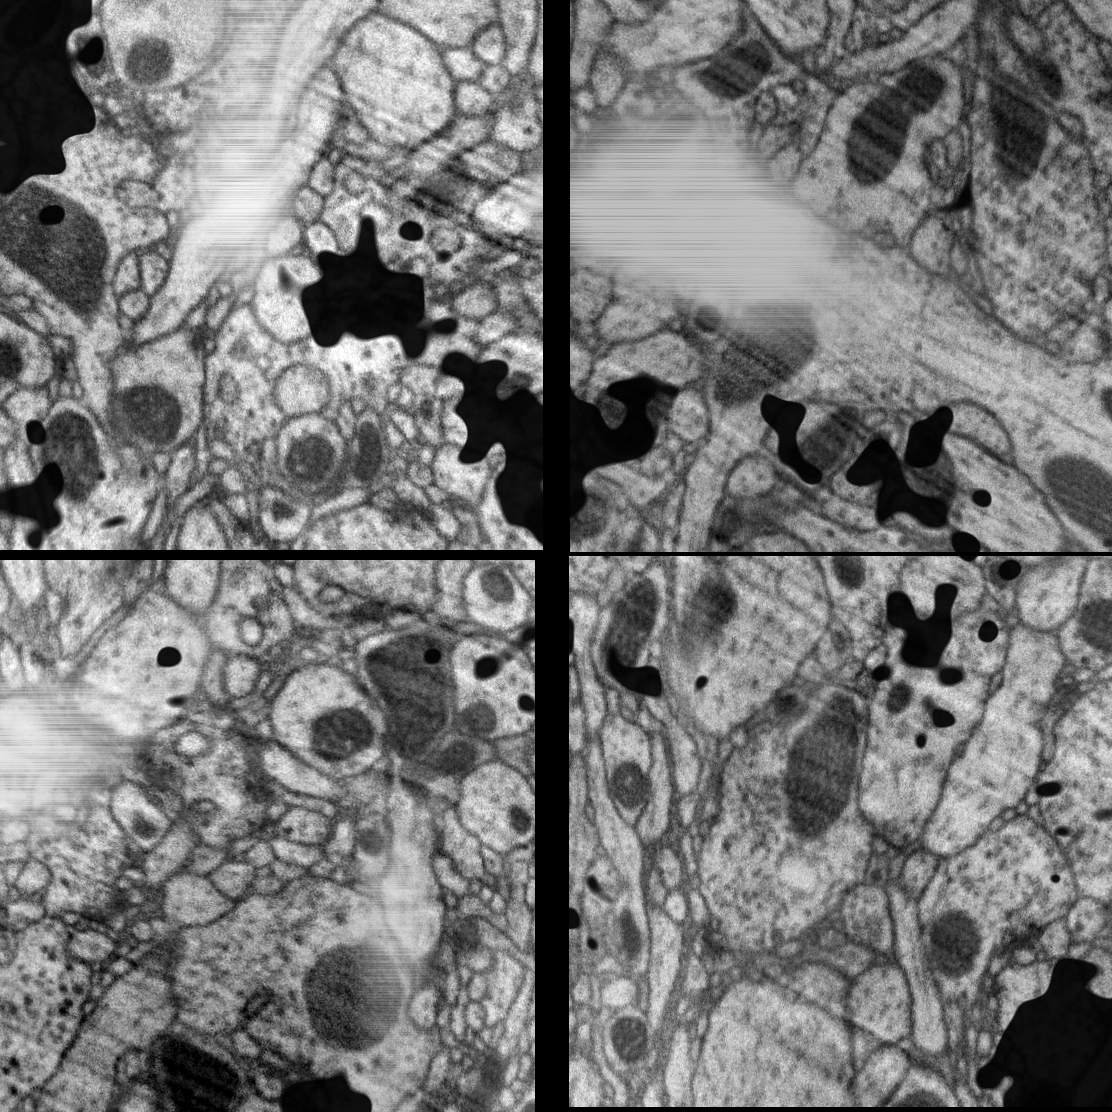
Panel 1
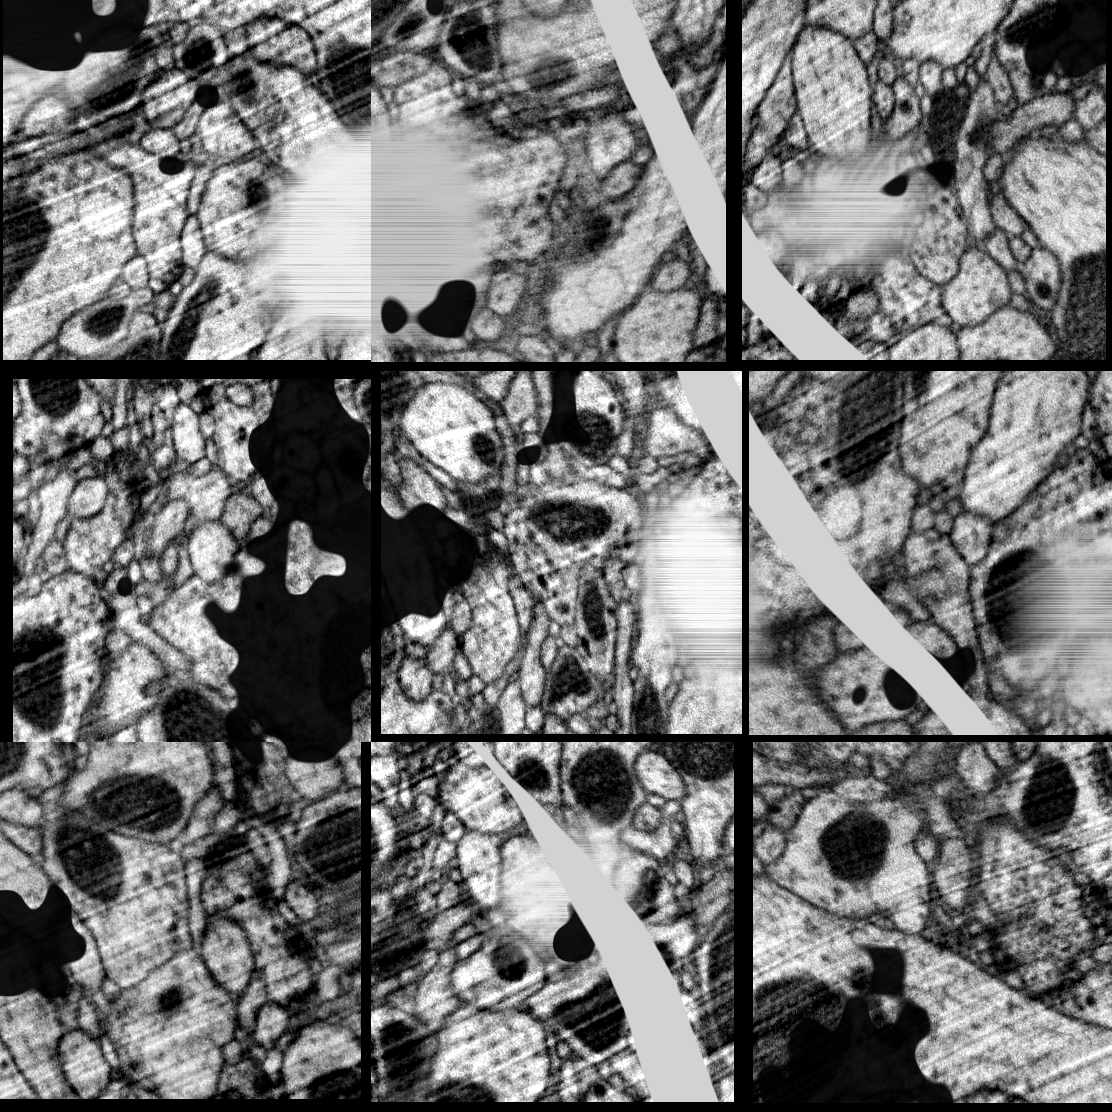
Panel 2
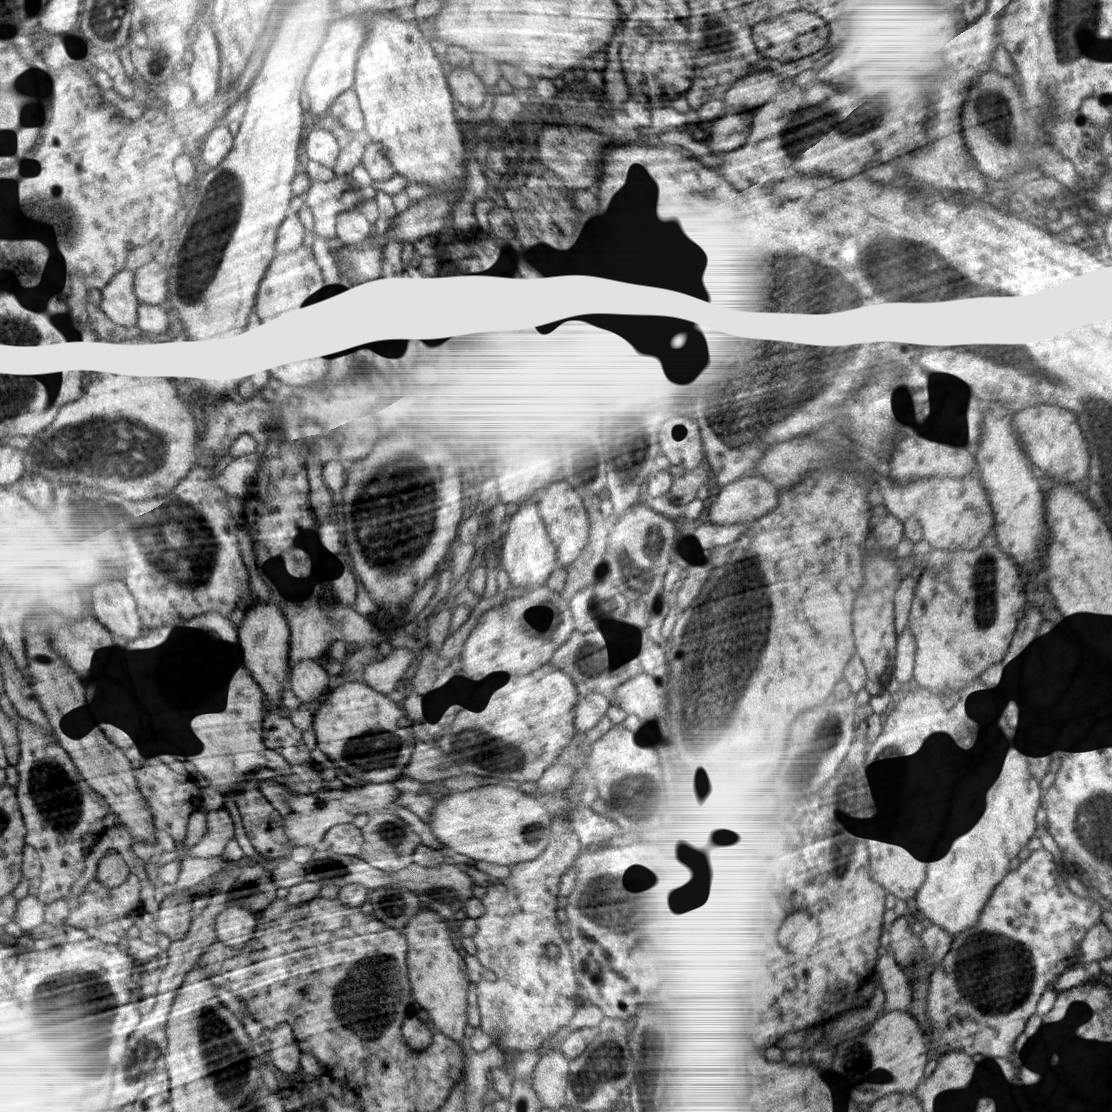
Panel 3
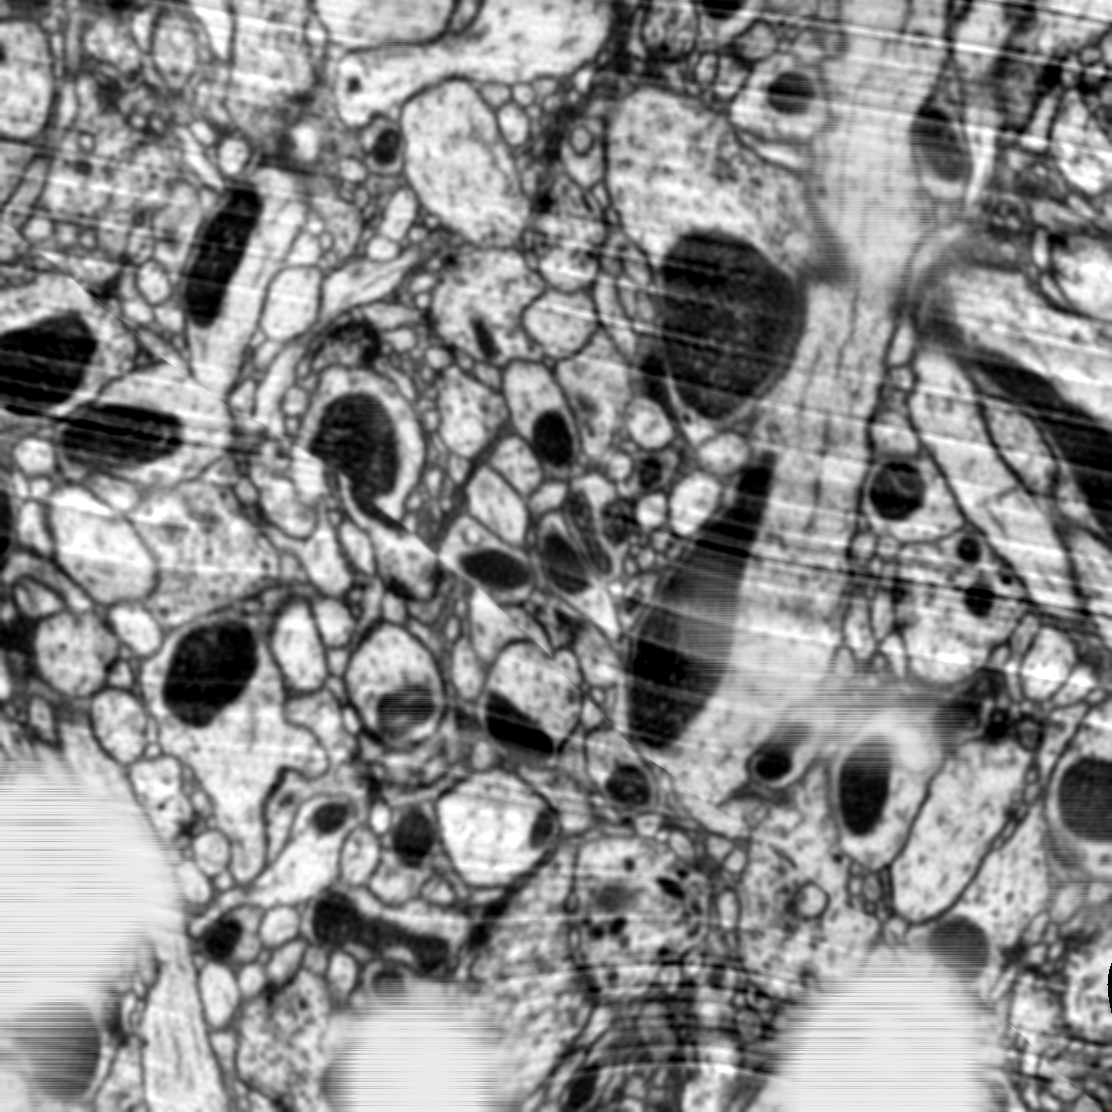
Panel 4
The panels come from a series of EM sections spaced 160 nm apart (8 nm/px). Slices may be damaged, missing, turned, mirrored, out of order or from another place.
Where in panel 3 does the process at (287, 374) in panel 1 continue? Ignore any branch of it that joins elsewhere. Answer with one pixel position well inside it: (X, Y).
(364, 429)

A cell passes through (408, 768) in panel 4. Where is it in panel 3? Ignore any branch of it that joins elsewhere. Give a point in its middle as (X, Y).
(430, 766)

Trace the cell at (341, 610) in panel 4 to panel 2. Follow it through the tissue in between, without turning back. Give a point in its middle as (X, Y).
(272, 1020)

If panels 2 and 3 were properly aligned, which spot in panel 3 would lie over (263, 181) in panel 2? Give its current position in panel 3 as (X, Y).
(991, 577)

